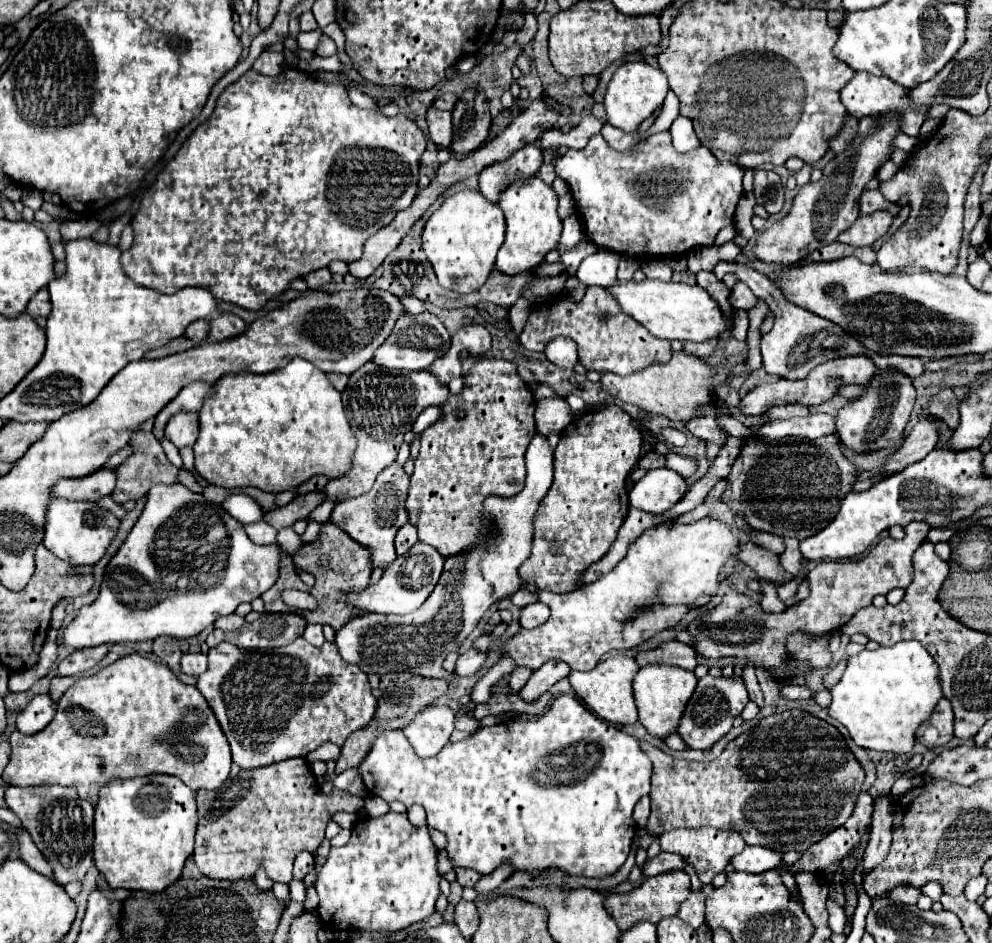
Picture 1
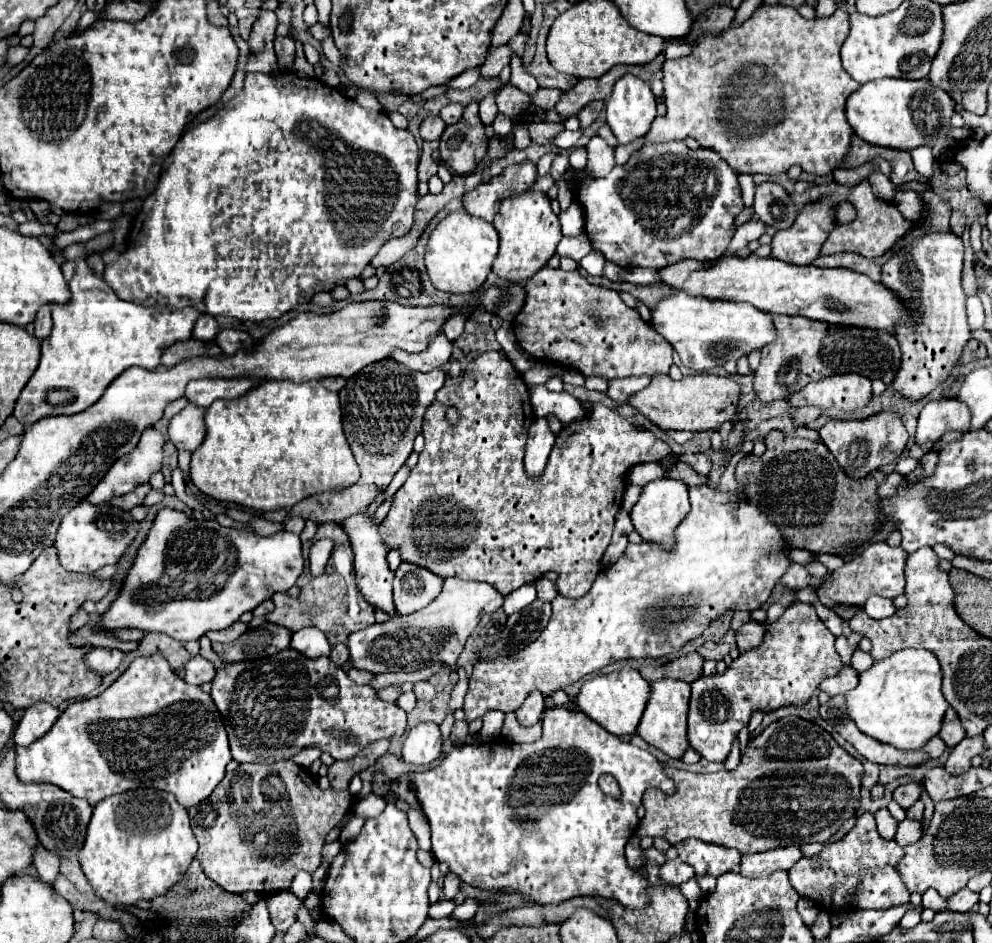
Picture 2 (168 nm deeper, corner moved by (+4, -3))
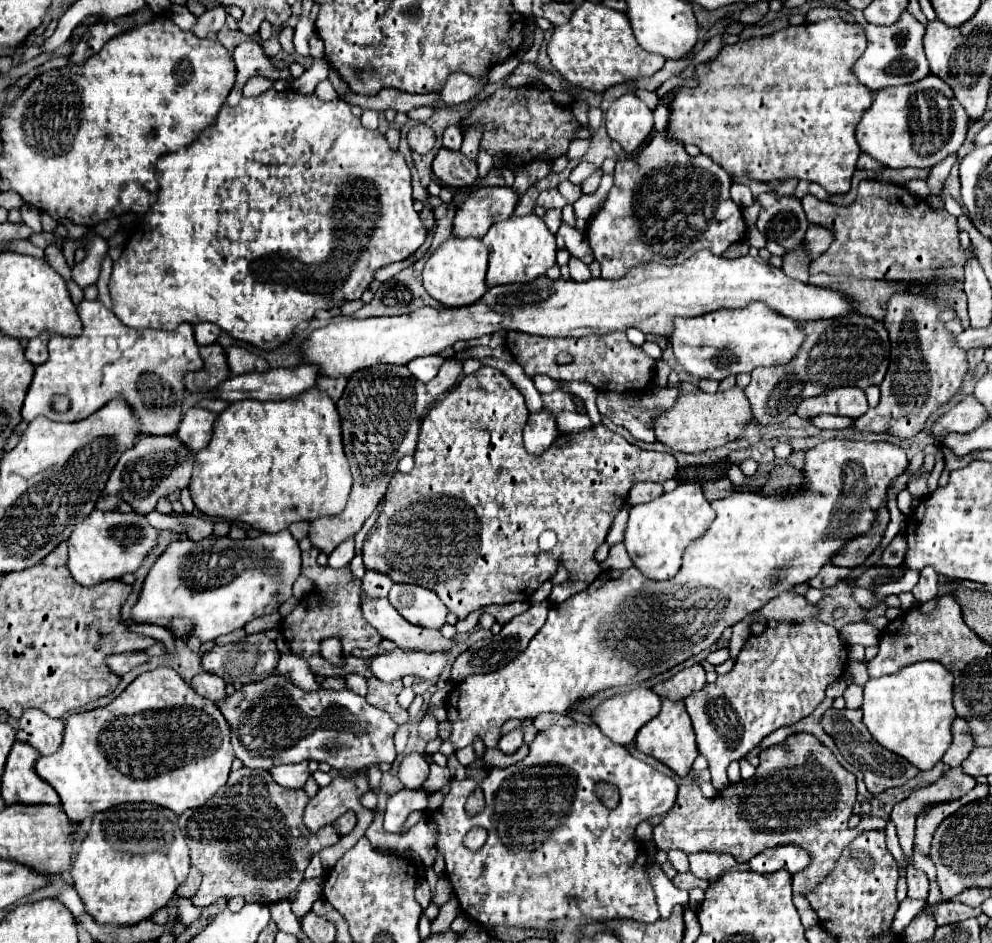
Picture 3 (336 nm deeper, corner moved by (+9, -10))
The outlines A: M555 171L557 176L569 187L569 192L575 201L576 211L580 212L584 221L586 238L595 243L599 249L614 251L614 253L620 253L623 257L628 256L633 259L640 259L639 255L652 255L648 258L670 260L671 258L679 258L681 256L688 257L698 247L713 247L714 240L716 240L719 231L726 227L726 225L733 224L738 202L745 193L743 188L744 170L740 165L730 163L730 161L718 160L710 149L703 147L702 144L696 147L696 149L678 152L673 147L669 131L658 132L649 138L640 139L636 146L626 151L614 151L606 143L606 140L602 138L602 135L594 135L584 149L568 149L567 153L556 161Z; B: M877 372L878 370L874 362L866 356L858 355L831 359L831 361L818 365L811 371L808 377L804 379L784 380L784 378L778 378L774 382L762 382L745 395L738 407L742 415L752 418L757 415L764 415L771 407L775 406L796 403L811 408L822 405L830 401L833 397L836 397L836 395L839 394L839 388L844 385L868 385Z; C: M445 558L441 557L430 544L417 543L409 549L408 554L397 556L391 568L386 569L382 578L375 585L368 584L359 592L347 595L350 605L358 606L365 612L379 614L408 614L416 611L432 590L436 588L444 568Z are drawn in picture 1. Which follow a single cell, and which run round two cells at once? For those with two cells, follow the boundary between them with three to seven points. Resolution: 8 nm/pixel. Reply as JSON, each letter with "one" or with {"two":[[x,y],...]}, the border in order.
{"A":"one","B":"one","C":"one"}

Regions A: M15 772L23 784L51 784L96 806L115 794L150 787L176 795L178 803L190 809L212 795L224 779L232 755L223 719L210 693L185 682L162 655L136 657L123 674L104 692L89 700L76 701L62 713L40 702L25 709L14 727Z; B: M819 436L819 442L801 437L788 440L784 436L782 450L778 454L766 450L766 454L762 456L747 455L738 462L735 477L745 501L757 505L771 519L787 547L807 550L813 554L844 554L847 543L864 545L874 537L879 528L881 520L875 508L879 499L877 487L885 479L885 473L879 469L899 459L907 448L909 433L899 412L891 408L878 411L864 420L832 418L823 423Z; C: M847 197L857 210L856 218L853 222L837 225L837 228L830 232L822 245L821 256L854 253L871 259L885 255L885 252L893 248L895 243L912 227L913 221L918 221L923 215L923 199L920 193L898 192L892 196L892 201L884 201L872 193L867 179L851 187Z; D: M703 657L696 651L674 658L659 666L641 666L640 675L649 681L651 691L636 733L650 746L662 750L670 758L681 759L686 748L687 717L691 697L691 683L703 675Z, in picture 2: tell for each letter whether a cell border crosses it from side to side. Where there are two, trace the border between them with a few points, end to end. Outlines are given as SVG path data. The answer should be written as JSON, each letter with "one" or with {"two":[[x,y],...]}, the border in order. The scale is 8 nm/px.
{"A":{"two":[[61,713],[55,719],[52,727],[42,736],[27,745],[16,745]]},"B":{"two":[[820,441],[833,455],[839,466],[855,479],[864,477],[876,469],[878,470]]},"C":{"two":[[891,202],[904,217],[912,221]]},"D":{"two":[[649,681],[661,677],[671,677],[690,683]]}}

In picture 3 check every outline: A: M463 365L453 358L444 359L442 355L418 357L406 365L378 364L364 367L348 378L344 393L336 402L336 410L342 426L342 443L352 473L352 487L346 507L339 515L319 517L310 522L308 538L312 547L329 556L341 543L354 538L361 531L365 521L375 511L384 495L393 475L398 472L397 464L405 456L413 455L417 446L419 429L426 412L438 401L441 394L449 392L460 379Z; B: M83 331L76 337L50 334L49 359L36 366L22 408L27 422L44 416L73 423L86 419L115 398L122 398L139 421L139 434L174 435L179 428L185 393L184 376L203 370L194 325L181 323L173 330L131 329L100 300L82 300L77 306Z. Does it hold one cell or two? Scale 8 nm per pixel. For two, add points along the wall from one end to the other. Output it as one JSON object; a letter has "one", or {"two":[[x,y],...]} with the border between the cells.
{"A":{"two":[[446,359],[440,365],[436,374],[426,382],[420,381],[407,369],[406,365]]},"B":"one"}

